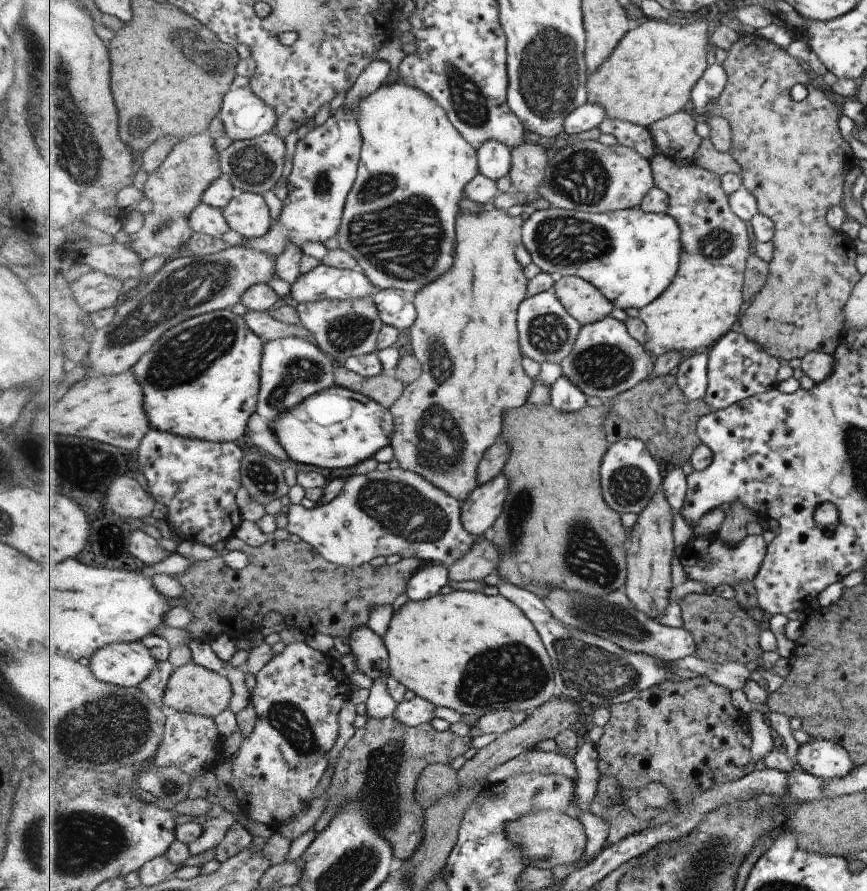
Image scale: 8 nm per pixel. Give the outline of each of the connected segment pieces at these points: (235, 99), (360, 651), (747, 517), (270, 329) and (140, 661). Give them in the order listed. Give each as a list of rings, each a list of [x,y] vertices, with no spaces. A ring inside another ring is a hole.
[[[249,86],[230,90],[218,116],[225,126],[225,136],[233,142],[272,133],[280,122],[277,110]]]
[[[364,625],[351,634],[350,649],[356,655],[359,669],[372,680],[391,676],[390,653],[386,643]]]
[[[742,503],[729,505],[726,511],[725,520],[717,532],[718,538],[729,546],[735,546],[735,544],[740,544],[747,539],[746,525],[750,521],[761,518],[750,509],[747,509]]]
[[[247,311],[244,314],[247,325],[265,341],[275,341],[290,337],[300,337],[315,342],[314,335],[302,325],[291,325],[280,322],[267,311]]]
[[[143,642],[113,644],[87,663],[98,680],[121,687],[139,687],[159,664]]]

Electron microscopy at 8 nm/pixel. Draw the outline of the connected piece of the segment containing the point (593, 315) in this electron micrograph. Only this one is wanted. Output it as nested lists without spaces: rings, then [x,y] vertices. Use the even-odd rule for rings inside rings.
[[[576,275],[558,277],[553,291],[582,326],[604,320],[616,309],[597,285]]]

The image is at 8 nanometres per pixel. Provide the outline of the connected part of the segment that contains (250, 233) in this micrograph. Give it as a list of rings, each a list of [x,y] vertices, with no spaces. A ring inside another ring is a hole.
[[[239,192],[224,209],[230,228],[247,241],[265,237],[275,224],[263,197],[263,194]]]

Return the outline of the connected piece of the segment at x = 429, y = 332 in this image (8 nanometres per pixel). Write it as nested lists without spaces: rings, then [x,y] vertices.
[[[491,204],[482,207],[484,212],[480,216],[464,213],[458,221],[459,260],[455,264],[459,268],[412,295],[419,310],[418,320],[410,329],[411,352],[420,360],[424,372],[416,382],[406,386],[403,396],[390,407],[396,425],[391,447],[400,468],[423,476],[455,499],[469,498],[480,486],[480,463],[500,440],[506,413],[527,404],[534,386],[534,380],[523,369],[518,330],[518,311],[528,298],[529,282],[515,255],[524,222],[519,217],[509,218],[506,211]]]

